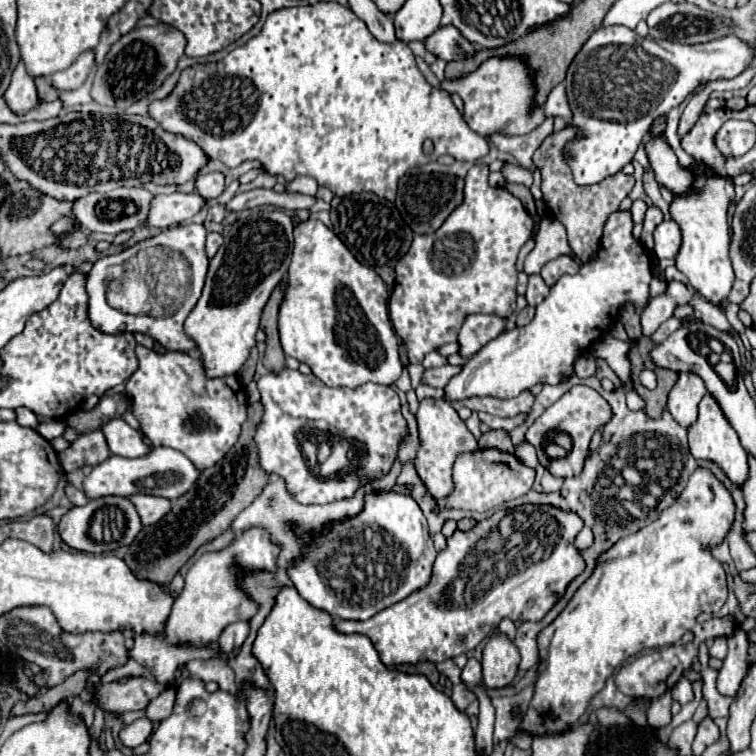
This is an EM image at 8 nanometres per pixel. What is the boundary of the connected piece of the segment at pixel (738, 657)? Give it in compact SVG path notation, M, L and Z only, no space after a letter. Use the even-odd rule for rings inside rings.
M736 628L728 636L728 654L724 658L724 664L720 668L718 676L718 690L726 696L736 696L746 672L748 672L748 662L746 662L746 650L748 650L748 638L742 628Z

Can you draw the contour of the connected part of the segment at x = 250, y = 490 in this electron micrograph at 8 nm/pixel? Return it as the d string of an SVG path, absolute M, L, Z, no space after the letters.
M250 404L248 420L242 426L238 444L220 460L216 466L200 472L196 484L180 498L172 502L172 510L154 526L144 526L128 546L124 562L132 568L138 578L152 580L158 584L170 584L172 576L188 562L188 558L206 542L220 536L232 520L262 492L268 474L258 464L258 450L254 442L256 426L262 418L262 404Z

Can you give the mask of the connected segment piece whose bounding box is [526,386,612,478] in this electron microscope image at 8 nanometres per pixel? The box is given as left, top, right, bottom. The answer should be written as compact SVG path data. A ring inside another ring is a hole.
M574 386L570 392L566 392L558 402L554 402L550 408L544 410L544 414L528 428L526 432L526 440L538 450L538 460L540 464L552 474L552 476L578 476L582 472L582 466L586 462L586 452L588 452L588 442L592 438L592 434L602 428L604 424L608 424L608 420L612 418L612 406L592 388L588 386ZM550 432L566 432L572 438L572 450L564 456L564 458L548 458L544 454L544 446L546 446L546 436Z

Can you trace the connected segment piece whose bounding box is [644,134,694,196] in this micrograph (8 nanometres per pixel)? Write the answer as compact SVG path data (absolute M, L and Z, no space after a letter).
M664 134L652 136L644 144L644 150L648 154L648 160L658 184L666 186L676 196L686 194L694 186L694 174L688 168L678 164L678 158L668 146L668 142L664 140Z

